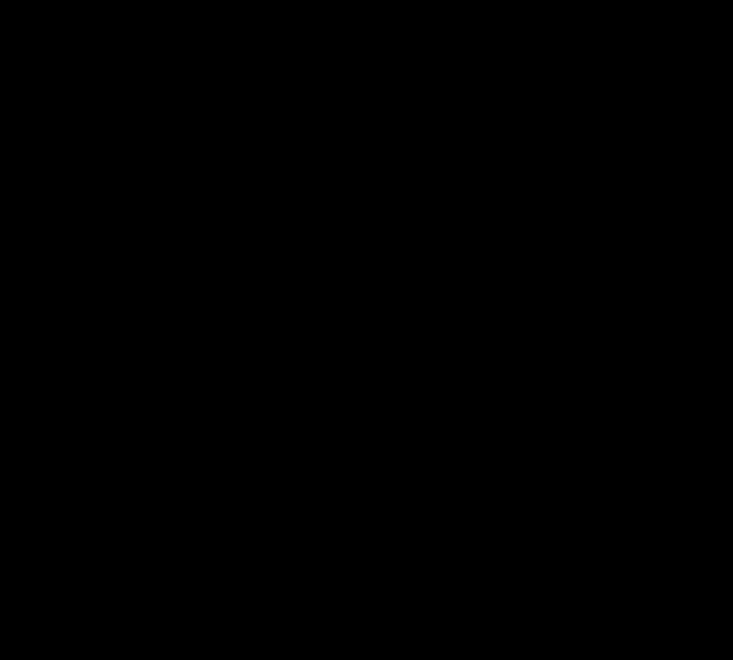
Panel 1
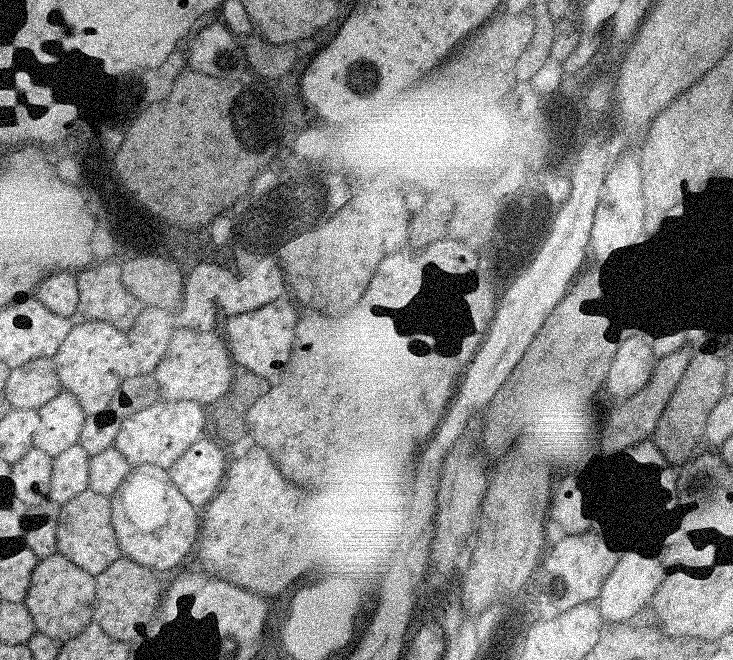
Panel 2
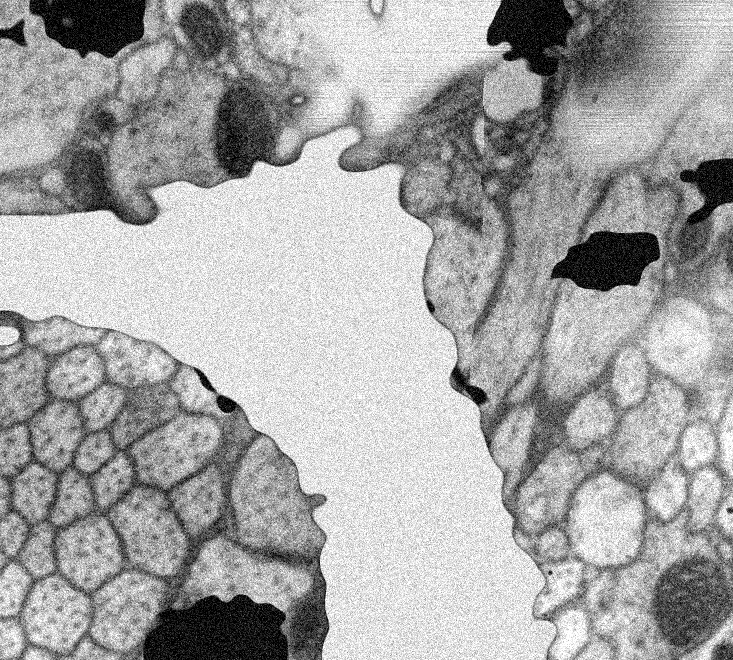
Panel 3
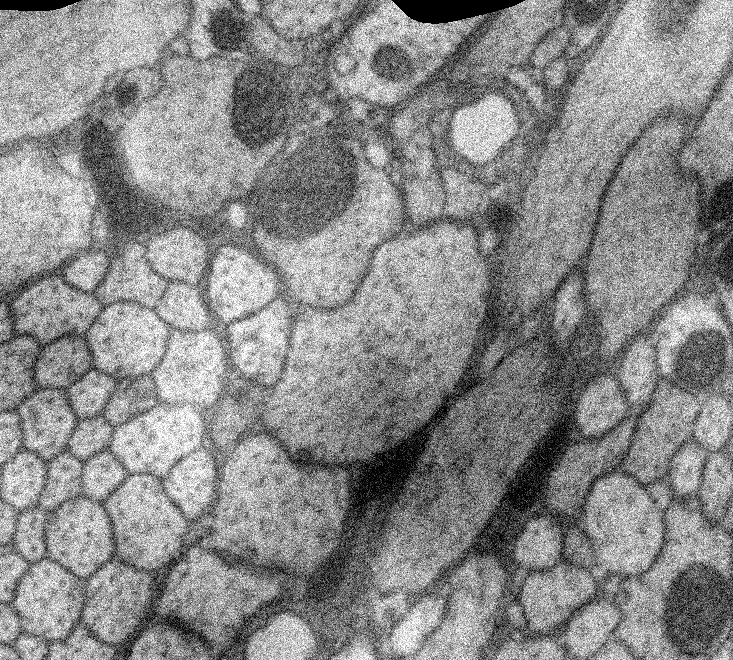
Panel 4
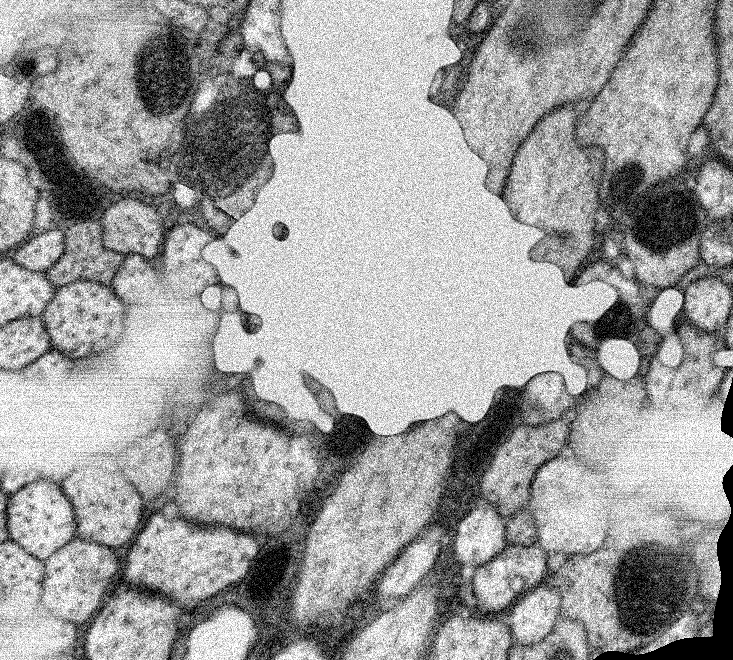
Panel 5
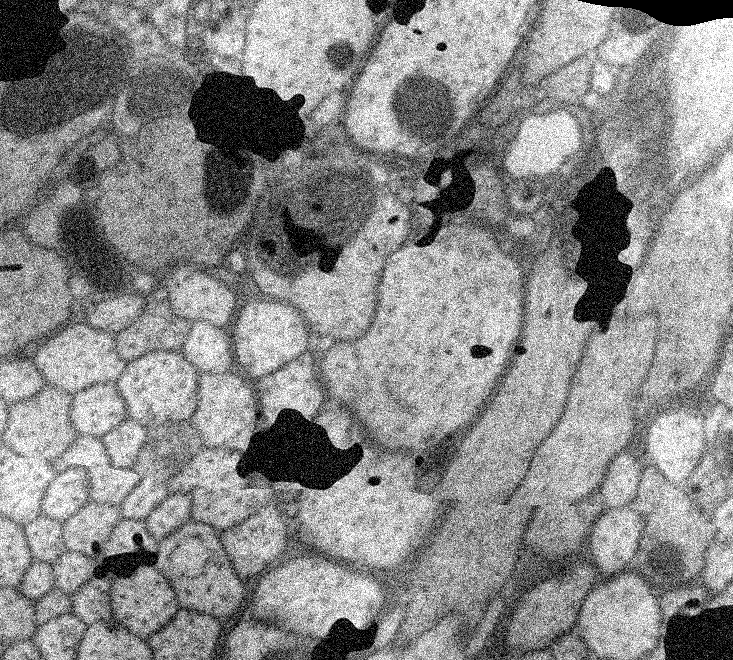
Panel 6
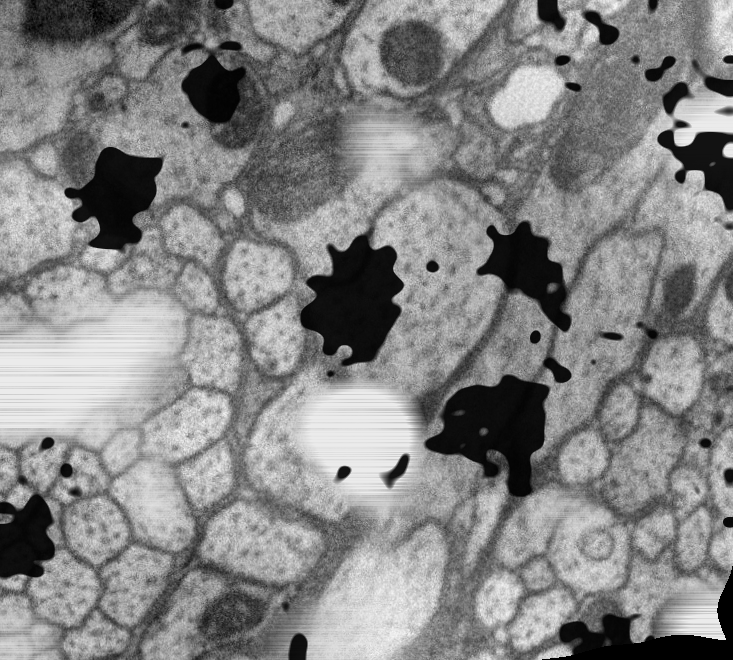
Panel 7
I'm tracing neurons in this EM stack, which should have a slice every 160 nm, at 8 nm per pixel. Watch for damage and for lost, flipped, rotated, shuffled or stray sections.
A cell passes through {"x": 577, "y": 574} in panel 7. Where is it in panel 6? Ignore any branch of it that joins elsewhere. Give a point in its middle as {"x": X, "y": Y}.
{"x": 622, "y": 621}

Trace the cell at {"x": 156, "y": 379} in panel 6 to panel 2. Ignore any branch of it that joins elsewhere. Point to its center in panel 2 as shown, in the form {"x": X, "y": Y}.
{"x": 96, "y": 362}

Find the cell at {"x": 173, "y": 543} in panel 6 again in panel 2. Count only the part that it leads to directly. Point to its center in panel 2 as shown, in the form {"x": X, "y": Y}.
{"x": 164, "y": 549}

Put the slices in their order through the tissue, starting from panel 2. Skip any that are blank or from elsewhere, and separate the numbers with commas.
2, 4, 5, 3, 7, 6

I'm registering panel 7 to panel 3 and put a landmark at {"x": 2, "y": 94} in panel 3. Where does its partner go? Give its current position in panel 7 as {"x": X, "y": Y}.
{"x": 3, "y": 72}

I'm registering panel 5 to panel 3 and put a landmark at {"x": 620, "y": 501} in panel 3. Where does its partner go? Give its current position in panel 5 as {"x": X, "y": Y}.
{"x": 573, "y": 495}

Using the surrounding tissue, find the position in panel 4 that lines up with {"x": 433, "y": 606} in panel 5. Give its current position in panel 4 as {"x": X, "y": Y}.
{"x": 476, "y": 630}

